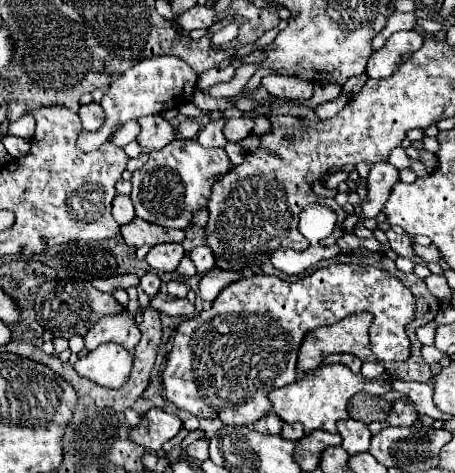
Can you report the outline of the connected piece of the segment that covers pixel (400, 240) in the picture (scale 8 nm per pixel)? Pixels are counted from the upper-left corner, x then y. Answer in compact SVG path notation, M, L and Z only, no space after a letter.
M389 229L385 235L387 235L387 239L389 239L389 247L391 247L397 255L407 257L407 259L411 259L411 261L415 261L415 263L421 263L421 259L415 257L415 253L413 253L413 241L411 241L409 235L397 235L397 233L391 231L391 229Z

